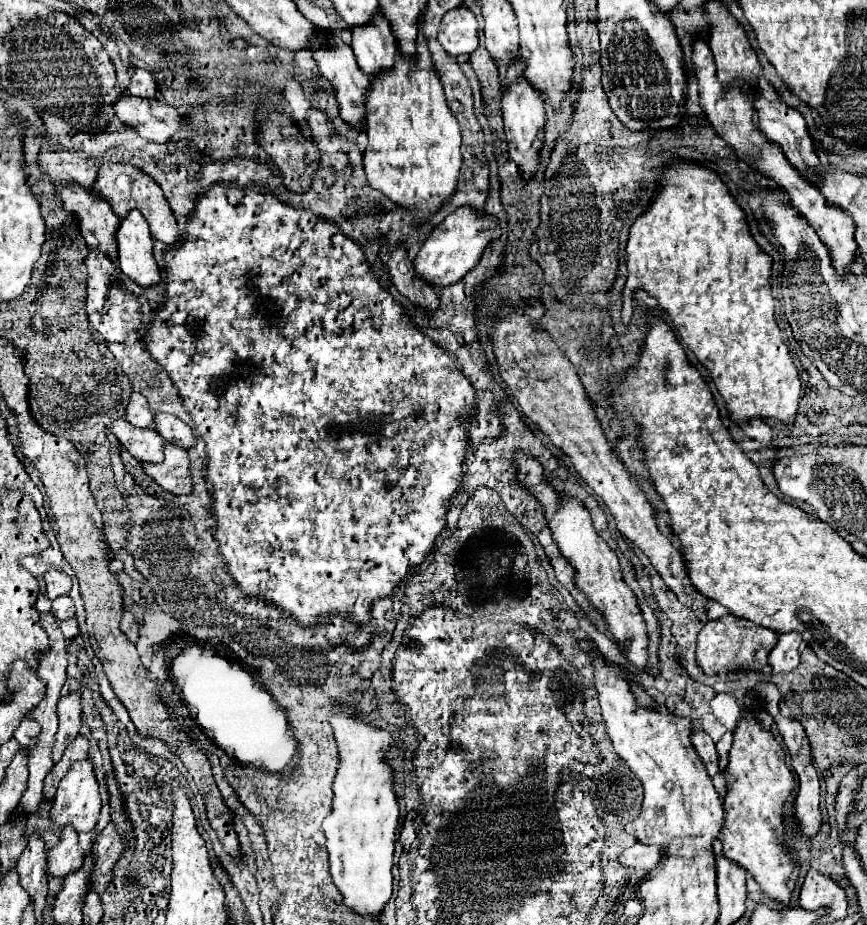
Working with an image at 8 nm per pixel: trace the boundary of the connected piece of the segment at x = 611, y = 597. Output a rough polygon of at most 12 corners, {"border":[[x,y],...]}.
{"border":[[529,454],[517,480],[543,504],[575,584],[601,610],[635,668],[647,664],[645,620],[617,554],[587,508],[561,498]]}

